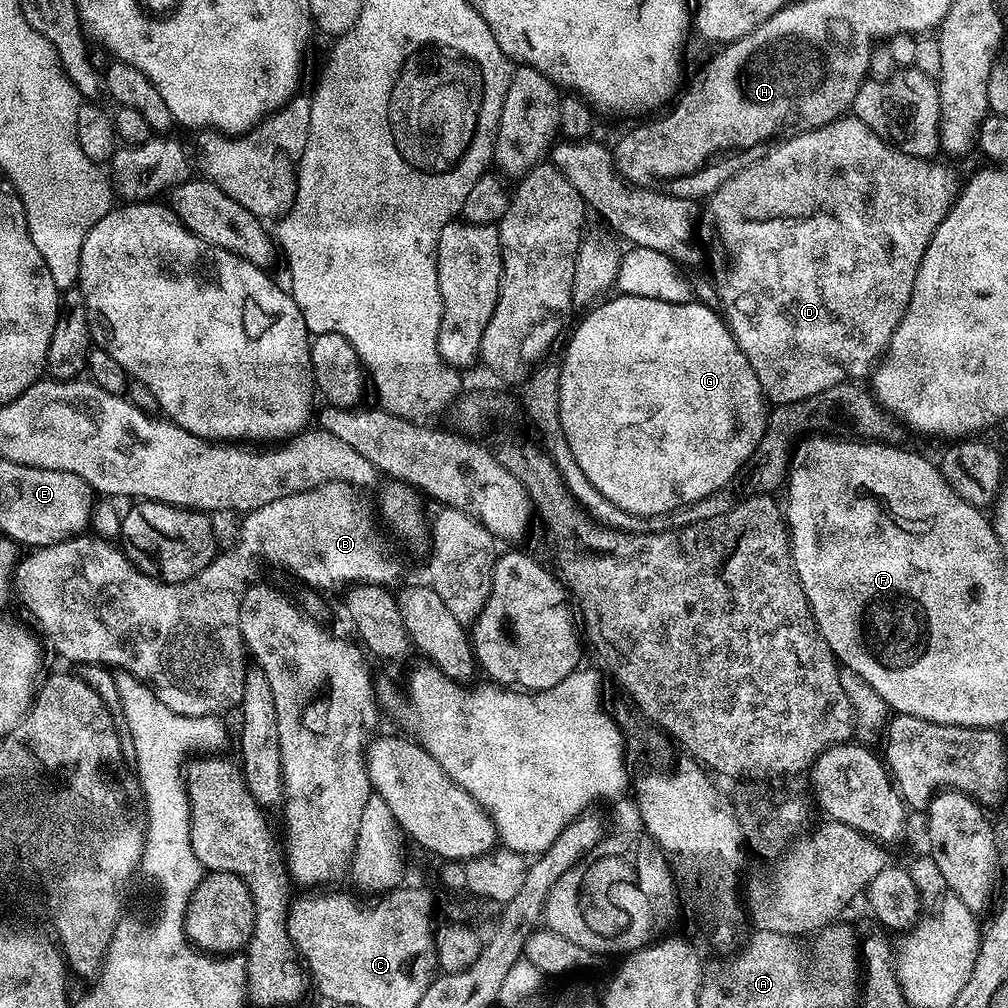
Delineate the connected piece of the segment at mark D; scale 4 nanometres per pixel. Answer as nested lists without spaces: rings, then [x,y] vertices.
[[[848,114],[832,124],[781,139],[753,164],[722,182],[722,186],[718,186],[707,197],[708,220],[712,223],[712,245],[708,248],[708,260],[712,263],[712,280],[716,283],[716,296],[720,299],[718,308],[742,354],[746,354],[746,362],[750,362],[754,375],[758,377],[758,386],[762,386],[764,399],[769,405],[802,402],[802,398],[814,398],[814,394],[822,394],[822,390],[830,390],[830,386],[838,386],[849,378],[860,378],[856,376],[864,376],[868,371],[871,373],[887,353],[892,336],[908,309],[914,278],[926,254],[926,246],[930,246],[934,230],[938,230],[958,195],[958,180],[956,184],[951,170],[944,164],[932,163],[936,162],[899,152],[881,136],[874,134],[866,122]]]

